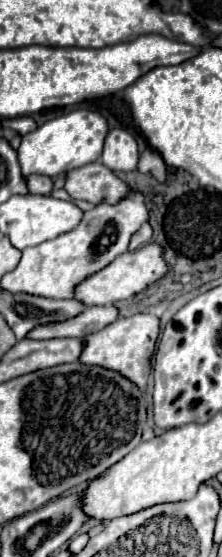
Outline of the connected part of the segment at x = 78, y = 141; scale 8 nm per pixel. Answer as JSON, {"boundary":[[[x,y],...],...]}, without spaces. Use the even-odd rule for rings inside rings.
{"boundary":[[[73,110],[69,114],[63,114],[59,118],[53,118],[39,126],[37,130],[23,136],[21,146],[17,150],[19,154],[19,166],[23,178],[31,174],[39,176],[59,176],[67,174],[69,170],[75,170],[79,166],[85,166],[89,162],[99,160],[103,150],[103,140],[107,136],[107,120],[93,112],[93,110]]]}

